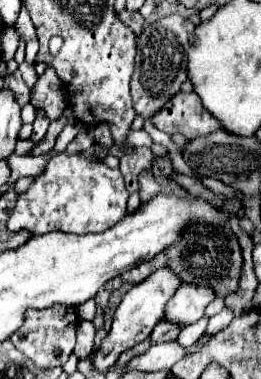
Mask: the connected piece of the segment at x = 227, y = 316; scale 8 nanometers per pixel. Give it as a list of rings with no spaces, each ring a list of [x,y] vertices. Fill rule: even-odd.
[[[223,309],[219,315],[215,315],[215,317],[211,317],[209,319],[209,325],[207,325],[207,329],[205,329],[205,333],[201,335],[201,339],[195,343],[195,345],[191,345],[191,347],[187,347],[185,349],[186,355],[191,355],[191,353],[195,353],[195,351],[199,351],[215,333],[219,333],[219,331],[223,331],[229,323],[233,321],[233,311],[231,309]]]

